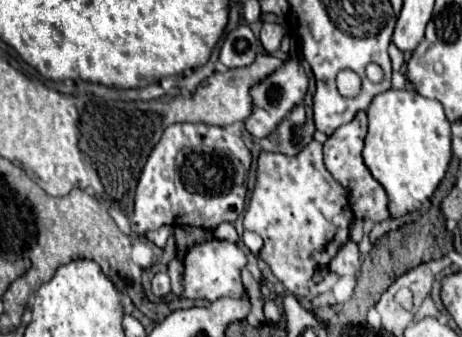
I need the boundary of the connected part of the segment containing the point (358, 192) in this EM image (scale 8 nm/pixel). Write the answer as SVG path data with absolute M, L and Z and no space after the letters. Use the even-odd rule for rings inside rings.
M358 111L350 123L338 127L326 139L326 143L324 143L324 165L340 185L350 189L348 199L350 199L354 215L358 215L358 219L372 219L378 223L378 221L388 219L388 201L386 201L386 193L382 189L382 185L370 175L368 167L362 161L362 145L364 145L366 131L368 131L366 111Z

